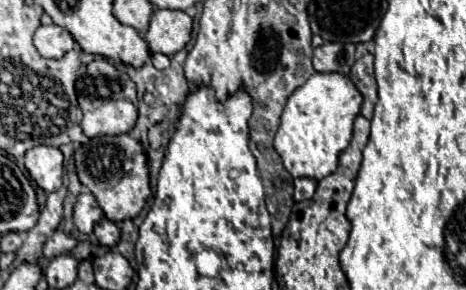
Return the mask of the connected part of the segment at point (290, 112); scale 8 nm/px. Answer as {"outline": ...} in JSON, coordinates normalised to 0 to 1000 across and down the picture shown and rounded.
{"outline":[[[674,252],[622,334],[588,472],[588,514],[627,610],[695,617],[725,576],[725,534],[755,479],[755,424],[773,390],[777,328],[760,286],[730,252]]]}

